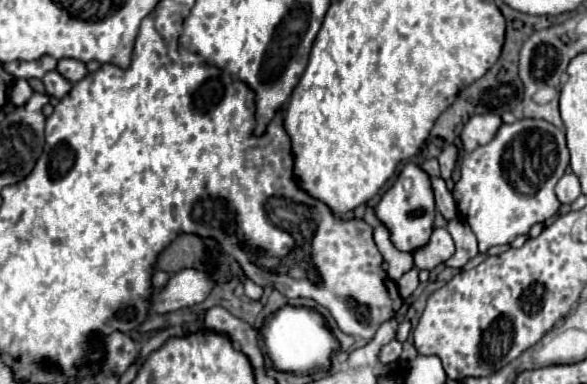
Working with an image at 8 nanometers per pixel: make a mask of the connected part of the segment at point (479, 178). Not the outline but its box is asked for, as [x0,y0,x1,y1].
[454,118,570,252]

